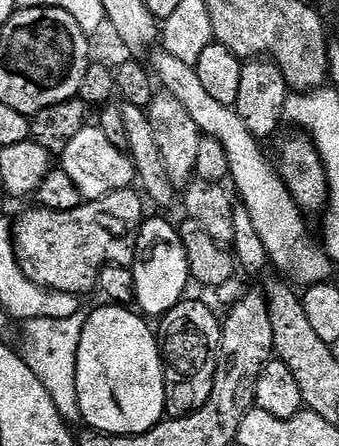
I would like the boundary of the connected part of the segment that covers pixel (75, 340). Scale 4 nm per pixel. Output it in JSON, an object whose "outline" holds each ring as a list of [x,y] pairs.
{"outline":[[[81,312],[75,316],[67,316],[63,320],[32,319],[28,323],[29,335],[25,338],[25,350],[23,349],[25,363],[29,365],[31,372],[35,372],[35,376],[39,376],[55,408],[69,424],[82,421],[77,391],[77,353],[79,352],[79,340],[83,336],[85,320],[86,315]]]}

